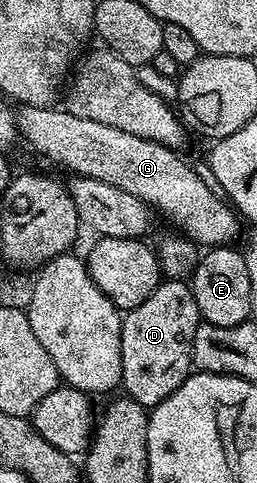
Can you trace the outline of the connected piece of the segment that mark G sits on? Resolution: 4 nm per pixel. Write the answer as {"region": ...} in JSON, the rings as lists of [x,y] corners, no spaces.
{"region":[[[24,105],[16,115],[17,129],[38,154],[45,155],[52,163],[61,163],[72,175],[94,177],[106,181],[106,185],[126,189],[126,193],[141,199],[153,212],[160,214],[161,211],[201,248],[226,247],[237,242],[241,216],[213,190],[207,178],[204,180],[190,164],[180,160],[179,150],[134,137],[134,133],[122,133],[122,129],[114,129],[114,125],[102,125],[102,121],[90,121],[66,109],[56,109],[52,105]]]}

